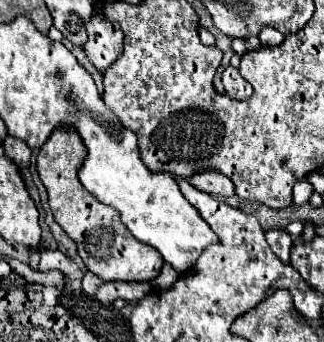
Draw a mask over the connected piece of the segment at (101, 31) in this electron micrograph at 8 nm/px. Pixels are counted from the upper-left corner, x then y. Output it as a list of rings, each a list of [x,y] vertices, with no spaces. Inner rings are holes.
[[[92,16],[88,28],[88,42],[84,52],[98,72],[106,72],[122,54],[122,32],[116,24],[110,24],[98,16]]]

